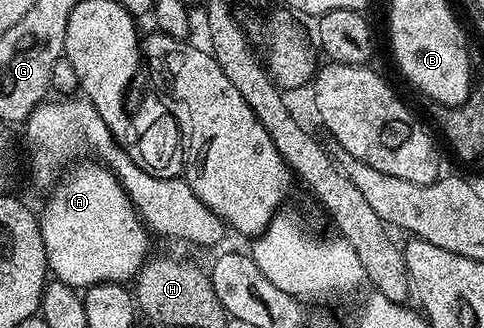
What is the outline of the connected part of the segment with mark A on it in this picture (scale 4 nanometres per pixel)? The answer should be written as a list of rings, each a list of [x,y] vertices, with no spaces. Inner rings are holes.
[[[97,161],[76,162],[48,195],[45,208],[39,211],[39,222],[49,271],[56,282],[78,289],[97,283],[125,283],[145,266],[150,232],[108,167]]]

